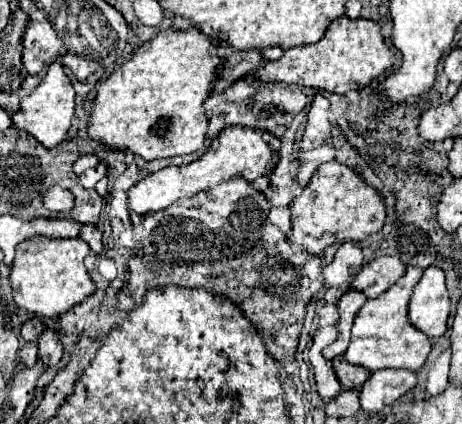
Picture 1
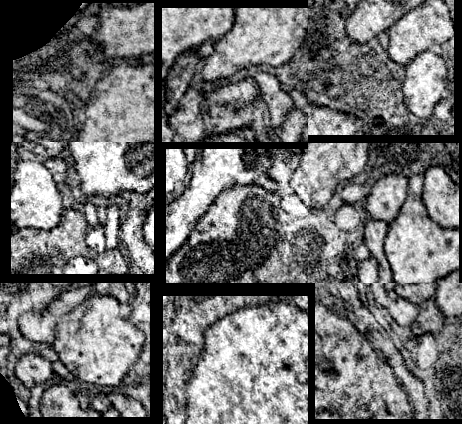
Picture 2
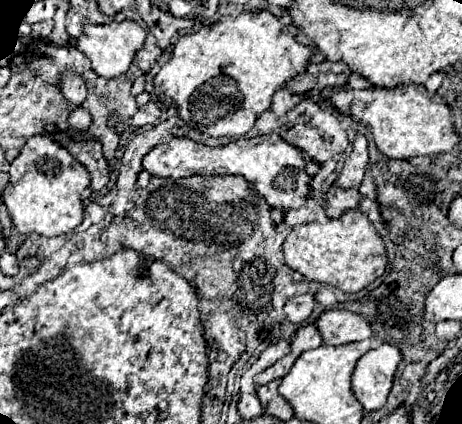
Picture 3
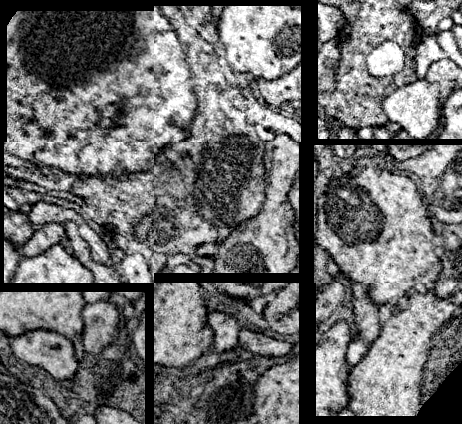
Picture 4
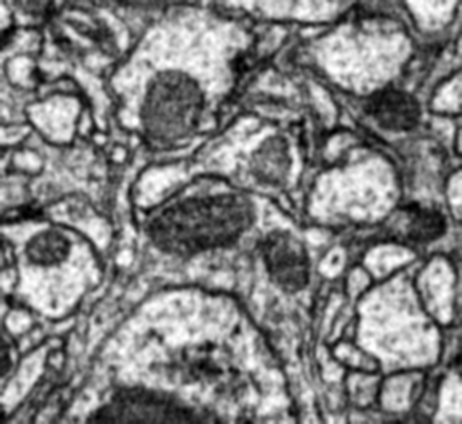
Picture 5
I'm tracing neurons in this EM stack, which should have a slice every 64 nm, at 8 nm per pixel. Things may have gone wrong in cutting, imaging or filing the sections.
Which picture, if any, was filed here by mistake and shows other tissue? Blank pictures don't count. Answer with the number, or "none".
none

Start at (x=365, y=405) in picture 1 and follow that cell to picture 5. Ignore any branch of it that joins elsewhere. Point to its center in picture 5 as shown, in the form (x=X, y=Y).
(x=399, y=394)

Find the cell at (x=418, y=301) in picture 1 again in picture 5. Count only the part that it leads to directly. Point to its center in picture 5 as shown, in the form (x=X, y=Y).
(x=435, y=281)

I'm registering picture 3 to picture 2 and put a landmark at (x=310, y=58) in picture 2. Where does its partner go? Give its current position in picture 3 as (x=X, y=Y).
(x=402, y=194)

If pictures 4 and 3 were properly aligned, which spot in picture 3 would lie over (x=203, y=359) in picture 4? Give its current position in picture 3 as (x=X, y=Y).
(x=380, y=216)

